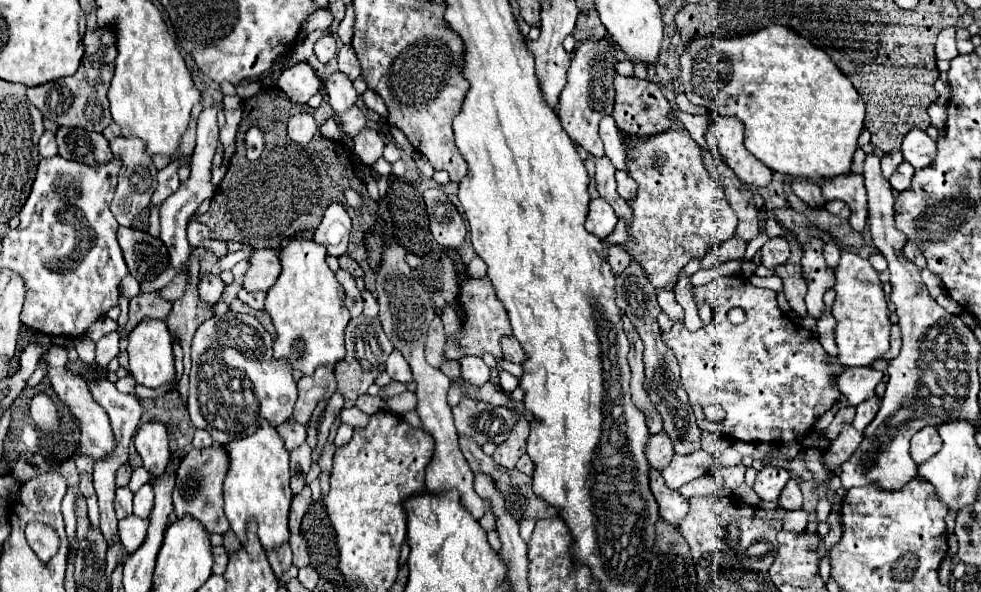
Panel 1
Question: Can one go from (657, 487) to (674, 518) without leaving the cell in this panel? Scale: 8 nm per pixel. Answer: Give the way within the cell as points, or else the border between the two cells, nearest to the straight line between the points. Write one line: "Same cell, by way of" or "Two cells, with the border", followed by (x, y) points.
Same cell, by way of (668, 501)

